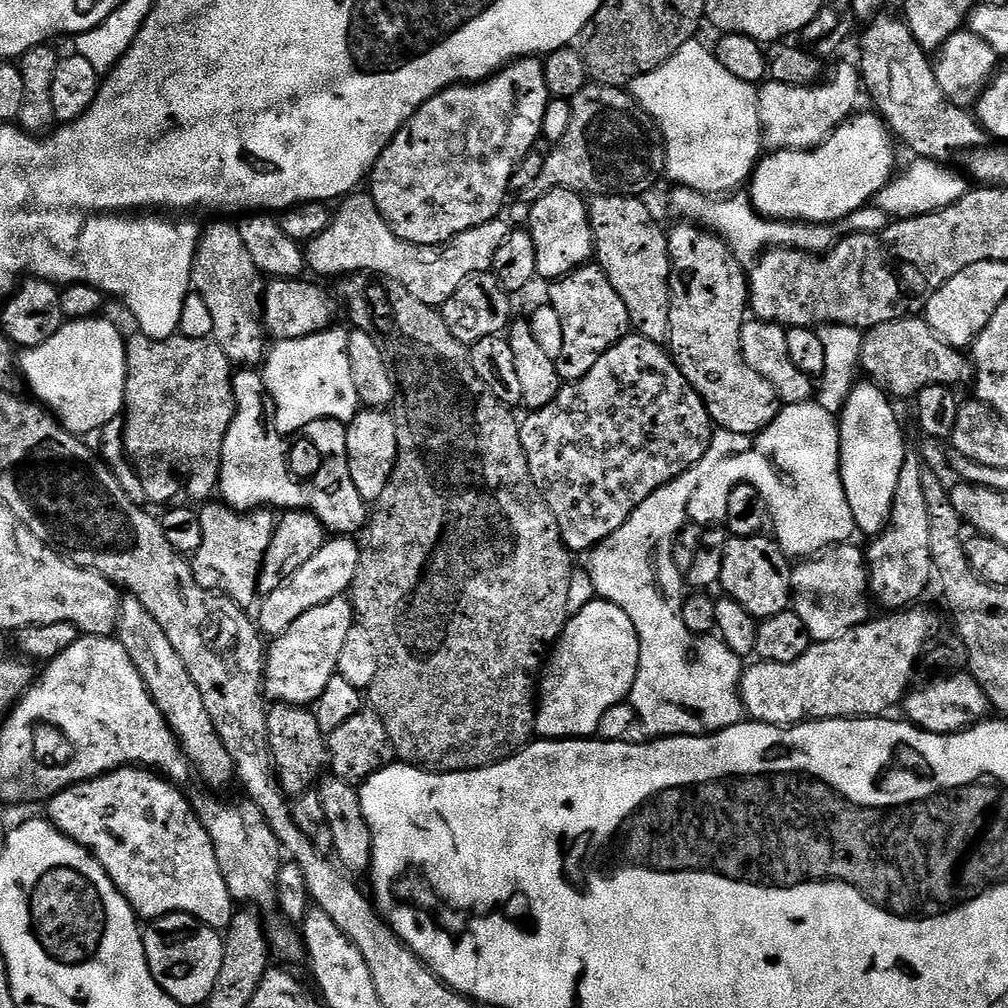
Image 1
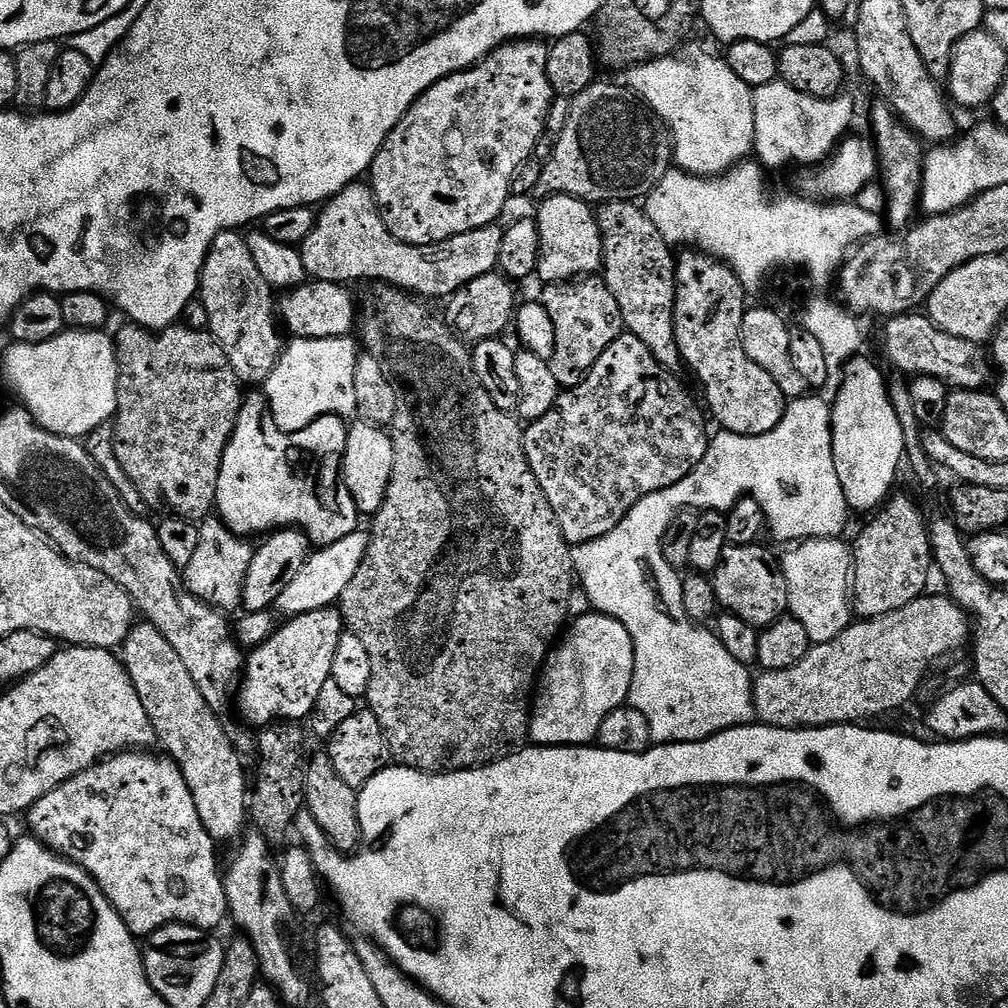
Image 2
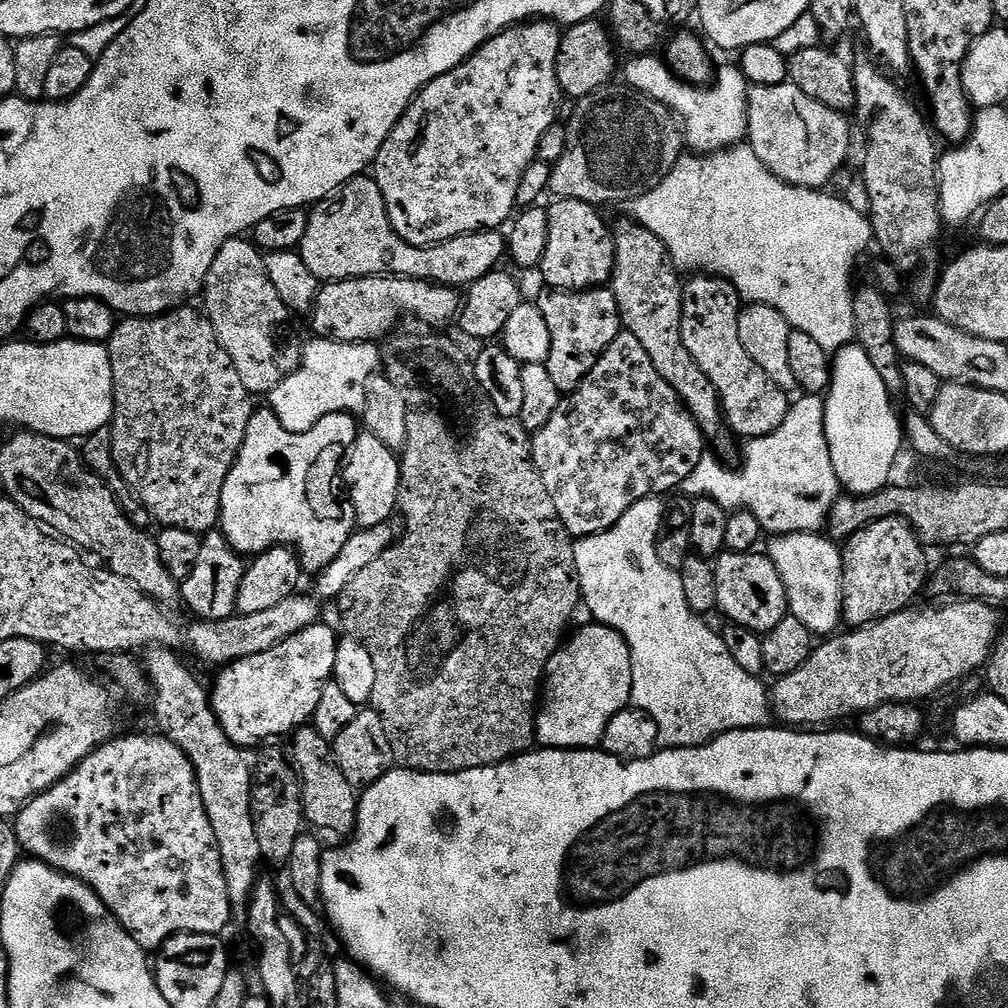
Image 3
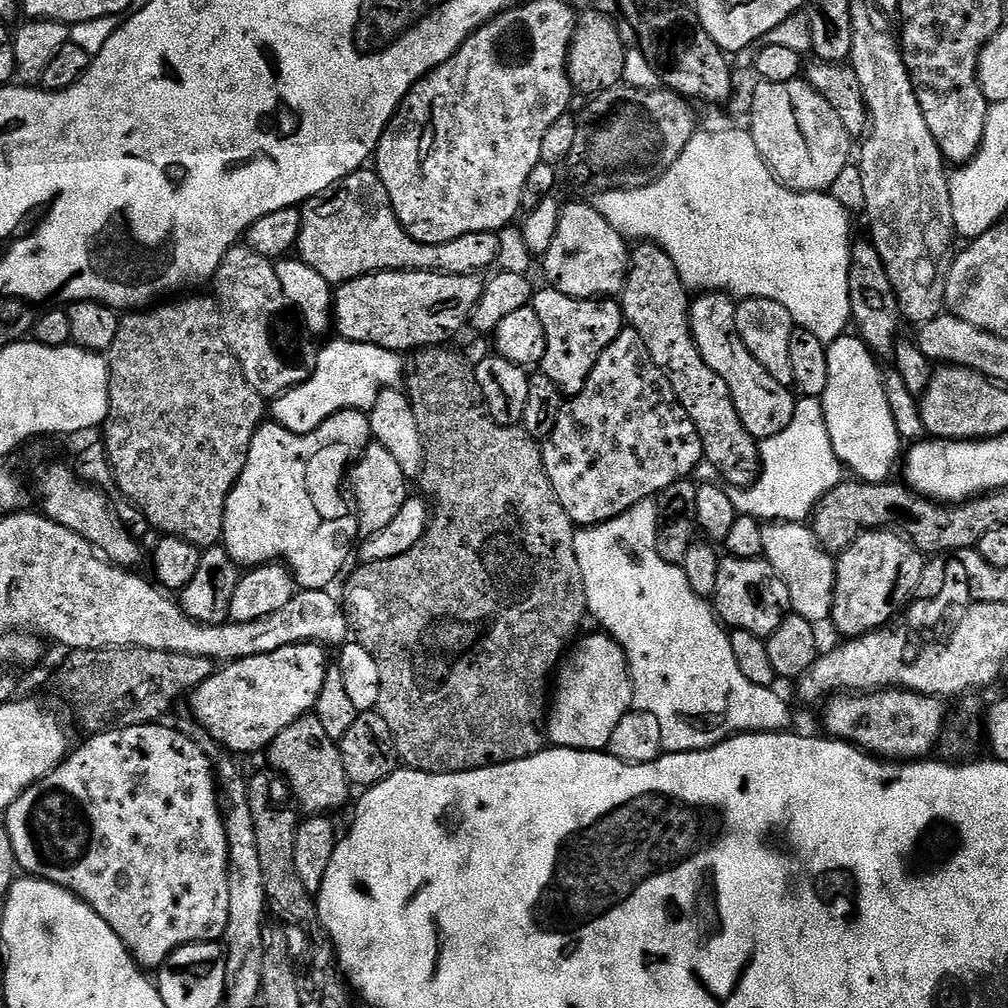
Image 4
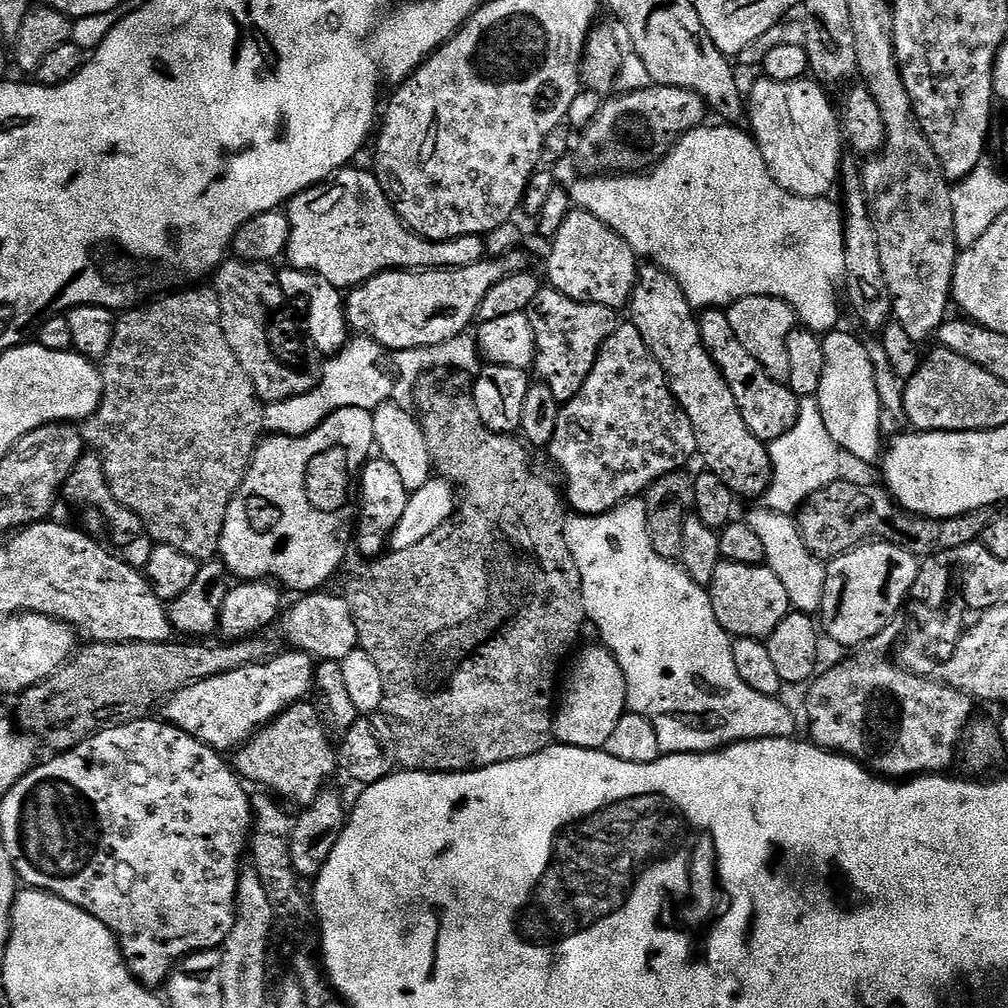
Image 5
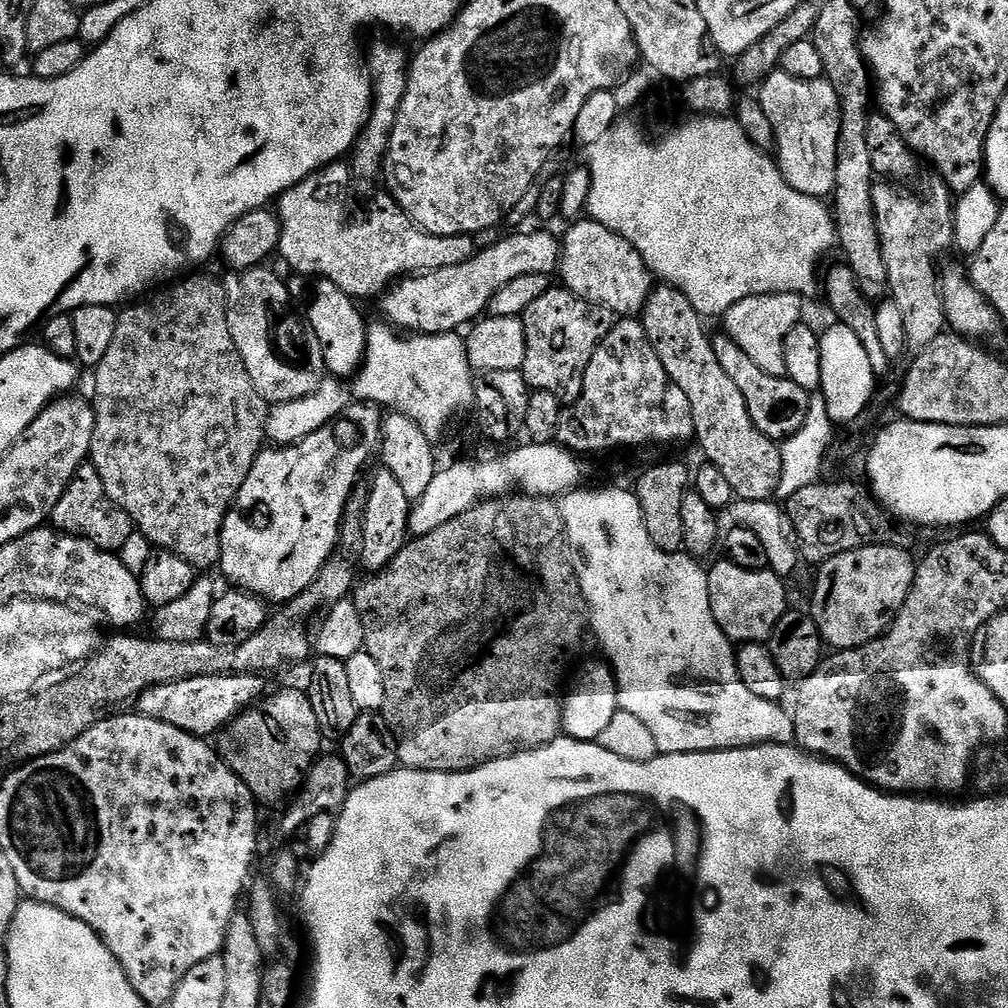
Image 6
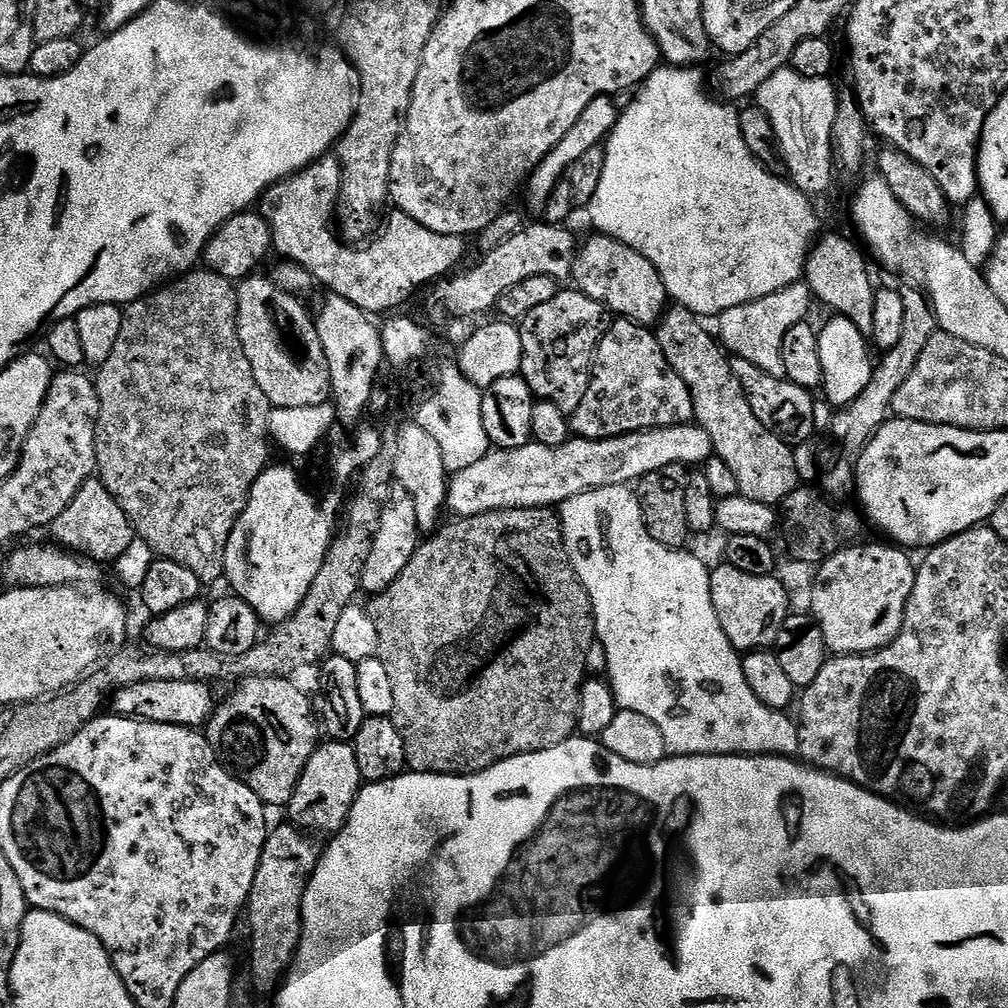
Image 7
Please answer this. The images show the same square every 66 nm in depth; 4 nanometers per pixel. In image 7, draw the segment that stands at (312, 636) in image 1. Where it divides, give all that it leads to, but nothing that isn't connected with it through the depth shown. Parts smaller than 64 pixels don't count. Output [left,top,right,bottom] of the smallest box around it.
[110,680,218,730]

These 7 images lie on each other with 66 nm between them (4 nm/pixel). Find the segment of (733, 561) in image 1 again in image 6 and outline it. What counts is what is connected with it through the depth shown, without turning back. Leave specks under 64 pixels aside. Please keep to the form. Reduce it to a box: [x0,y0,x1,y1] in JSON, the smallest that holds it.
[706,558,790,646]

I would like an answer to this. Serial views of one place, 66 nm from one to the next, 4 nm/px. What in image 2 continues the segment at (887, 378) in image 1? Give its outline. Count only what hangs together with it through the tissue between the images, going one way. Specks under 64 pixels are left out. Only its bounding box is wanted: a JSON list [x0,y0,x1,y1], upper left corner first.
[884,314,994,390]

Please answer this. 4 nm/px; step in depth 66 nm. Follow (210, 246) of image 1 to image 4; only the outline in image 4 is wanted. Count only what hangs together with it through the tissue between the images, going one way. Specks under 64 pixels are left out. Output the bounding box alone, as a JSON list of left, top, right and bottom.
[214,247,316,398]

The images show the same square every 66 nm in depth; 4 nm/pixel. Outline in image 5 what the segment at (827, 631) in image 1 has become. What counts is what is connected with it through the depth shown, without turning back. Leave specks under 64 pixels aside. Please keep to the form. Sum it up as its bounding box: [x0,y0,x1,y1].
[746,506,828,613]

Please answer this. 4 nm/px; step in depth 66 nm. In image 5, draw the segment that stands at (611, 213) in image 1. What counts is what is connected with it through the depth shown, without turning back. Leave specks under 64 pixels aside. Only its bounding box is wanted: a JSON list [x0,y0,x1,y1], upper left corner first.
[630,262,772,498]

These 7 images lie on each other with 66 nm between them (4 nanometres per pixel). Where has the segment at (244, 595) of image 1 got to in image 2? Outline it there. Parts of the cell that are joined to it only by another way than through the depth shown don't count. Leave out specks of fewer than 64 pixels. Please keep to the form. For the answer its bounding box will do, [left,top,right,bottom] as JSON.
[182,518,254,614]

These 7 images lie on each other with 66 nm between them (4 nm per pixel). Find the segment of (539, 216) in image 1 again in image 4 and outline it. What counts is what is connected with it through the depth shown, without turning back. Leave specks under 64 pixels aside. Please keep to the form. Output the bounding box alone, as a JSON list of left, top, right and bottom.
[542,203,630,300]

